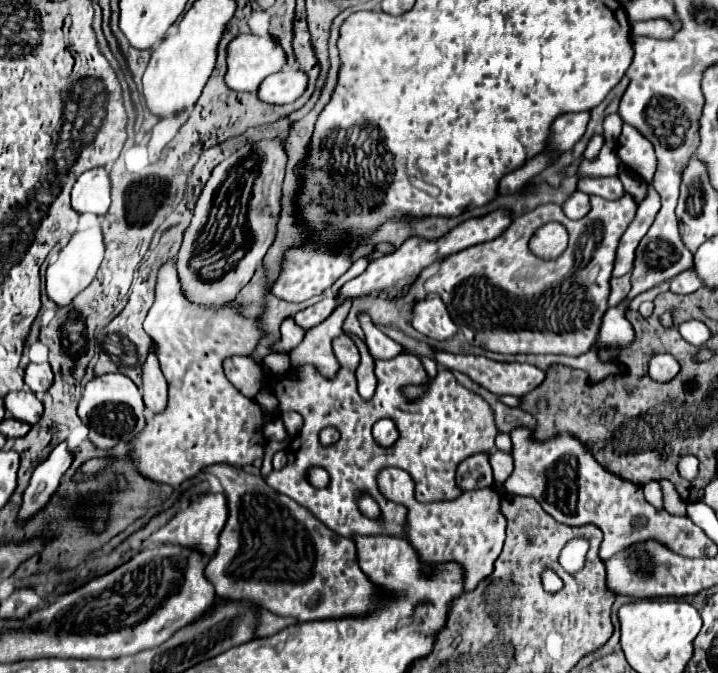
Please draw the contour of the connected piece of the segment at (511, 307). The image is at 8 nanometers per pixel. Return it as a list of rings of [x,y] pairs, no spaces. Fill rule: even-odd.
[[[627,192],[619,200],[603,200],[599,196],[591,196],[591,210],[579,220],[567,218],[559,204],[549,202],[537,206],[535,210],[517,216],[499,238],[443,258],[437,274],[425,280],[425,292],[437,294],[445,302],[453,322],[459,326],[459,330],[463,332],[469,344],[503,354],[519,354],[519,352],[573,354],[573,356],[583,354],[591,348],[591,344],[597,338],[601,318],[607,310],[609,280],[611,280],[615,250],[619,238],[627,230],[635,212],[637,212],[637,202]],[[547,222],[561,222],[569,232],[569,246],[555,260],[537,258],[527,248],[531,234]]]

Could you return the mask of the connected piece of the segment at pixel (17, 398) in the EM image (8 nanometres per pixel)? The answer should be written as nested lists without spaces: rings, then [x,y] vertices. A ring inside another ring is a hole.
[[[21,390],[21,392],[11,392],[5,398],[5,410],[11,414],[15,420],[23,420],[27,424],[35,424],[41,414],[43,414],[43,404],[31,390]]]

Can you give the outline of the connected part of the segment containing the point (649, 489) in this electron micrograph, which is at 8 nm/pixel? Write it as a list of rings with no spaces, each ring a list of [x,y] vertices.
[[[649,482],[643,486],[645,490],[645,498],[655,506],[655,508],[663,508],[663,494],[659,488],[659,482]]]

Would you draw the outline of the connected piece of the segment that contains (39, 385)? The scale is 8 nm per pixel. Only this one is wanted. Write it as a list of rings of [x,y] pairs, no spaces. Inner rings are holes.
[[[43,362],[43,364],[29,364],[27,370],[25,370],[25,384],[37,394],[41,396],[43,392],[49,390],[53,382],[53,372],[51,372],[51,366],[49,362]]]

